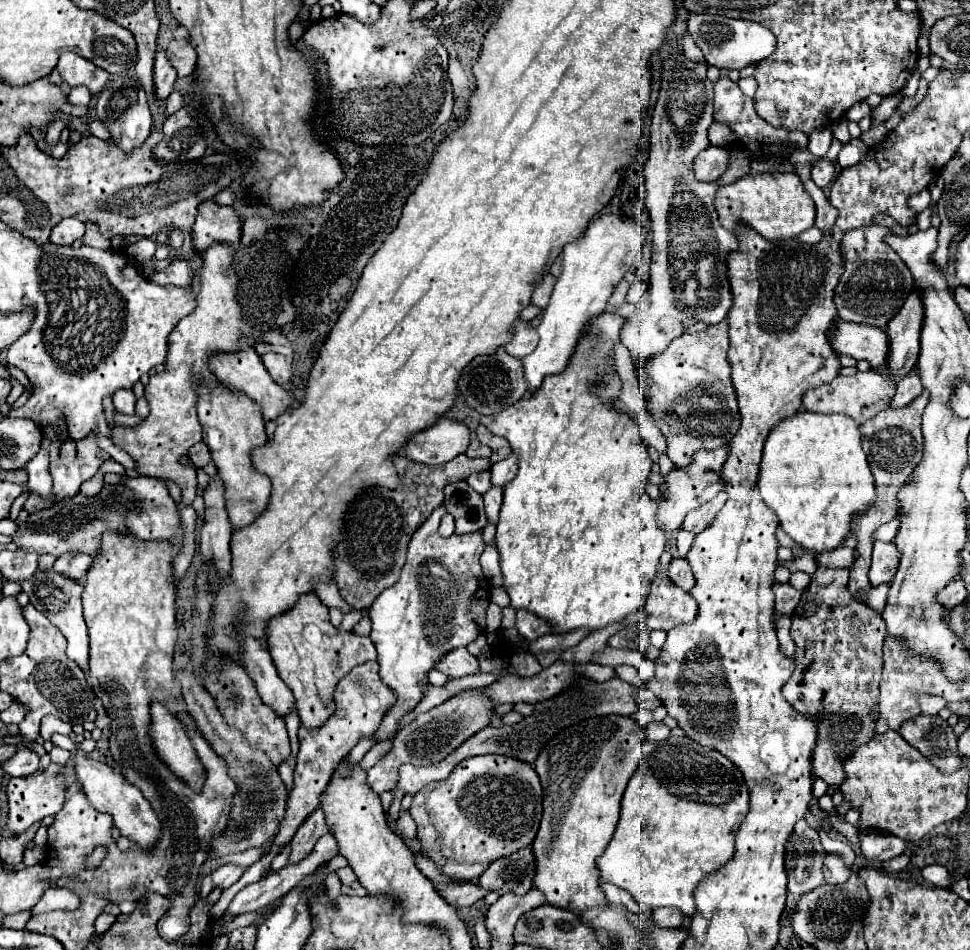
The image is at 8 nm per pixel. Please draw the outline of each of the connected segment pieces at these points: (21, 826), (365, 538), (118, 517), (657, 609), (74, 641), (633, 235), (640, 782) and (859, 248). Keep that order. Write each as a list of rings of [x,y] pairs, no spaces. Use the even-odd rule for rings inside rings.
[[[49,764],[47,770],[35,772],[25,778],[11,778],[7,784],[7,824],[5,830],[13,834],[25,832],[33,822],[43,820],[45,816],[55,816],[65,802],[65,786],[63,786],[63,766]]]
[[[467,454],[455,456],[453,460],[445,462],[445,464],[437,464],[437,466],[429,466],[429,464],[419,464],[419,462],[411,462],[405,456],[393,456],[391,458],[397,474],[399,474],[399,488],[389,490],[383,486],[373,486],[363,490],[353,502],[351,508],[345,512],[343,516],[343,534],[345,540],[337,542],[337,546],[333,548],[331,556],[335,562],[335,572],[333,572],[333,582],[339,588],[339,594],[343,596],[343,600],[353,606],[353,608],[367,608],[373,604],[373,600],[383,592],[383,588],[389,588],[395,584],[395,580],[399,578],[399,570],[405,564],[405,552],[407,552],[407,544],[413,536],[413,532],[423,524],[423,520],[433,512],[433,508],[437,508],[443,502],[443,488],[449,482],[455,480],[465,480],[469,474],[473,472],[483,472],[491,468],[489,458],[469,458]]]
[[[103,484],[97,496],[75,494],[73,498],[63,498],[51,508],[29,514],[25,522],[19,524],[13,544],[23,550],[47,552],[61,556],[67,552],[83,552],[95,556],[101,550],[101,538],[105,532],[127,532],[127,514],[139,512],[141,504],[135,500],[133,490],[125,484]]]
[[[657,574],[653,578],[653,584],[651,584],[651,594],[647,600],[647,614],[649,614],[649,618],[645,620],[645,624],[651,630],[671,630],[677,624],[687,624],[687,622],[693,622],[697,618],[697,602],[687,592],[677,588],[669,580],[667,574]]]
[[[53,568],[49,570],[37,570],[29,580],[21,582],[23,592],[29,596],[31,604],[43,612],[51,624],[55,624],[63,636],[67,638],[67,656],[79,666],[83,668],[85,676],[89,672],[89,636],[87,636],[87,626],[83,620],[83,608],[81,608],[81,594],[83,594],[83,586],[59,576]]]
[[[605,214],[597,220],[591,220],[585,234],[563,248],[563,270],[557,276],[553,294],[547,308],[543,308],[541,322],[537,326],[539,344],[531,354],[521,358],[527,380],[527,396],[541,388],[545,376],[559,374],[569,366],[587,322],[605,312],[615,286],[639,258],[645,238],[647,230],[643,230],[635,220]]]
[[[669,736],[665,740],[659,740],[659,742],[643,742],[641,744],[641,764],[637,768],[637,772],[633,774],[633,778],[629,780],[627,784],[627,790],[623,794],[623,800],[621,800],[621,816],[619,816],[619,824],[617,824],[617,830],[613,834],[613,838],[609,840],[605,852],[597,858],[597,868],[601,870],[601,878],[605,882],[611,882],[611,884],[617,884],[621,886],[623,890],[627,890],[637,902],[641,908],[657,908],[657,906],[673,906],[677,908],[683,916],[693,916],[695,914],[695,898],[693,898],[693,892],[697,888],[697,884],[707,876],[707,874],[713,874],[717,872],[723,864],[727,864],[731,858],[733,858],[733,852],[735,852],[735,834],[743,822],[743,818],[747,816],[749,812],[749,786],[745,784],[745,778],[743,778],[743,772],[727,758],[723,756],[721,752],[717,752],[715,748],[709,748],[709,746],[701,746],[697,744],[695,740],[683,736],[683,738],[675,738],[675,736]]]
[[[863,226],[863,228],[853,228],[847,230],[843,240],[841,240],[841,256],[843,256],[843,268],[845,272],[841,274],[841,280],[835,288],[835,304],[839,310],[839,316],[847,322],[859,322],[859,324],[867,324],[867,326],[879,326],[885,328],[887,322],[901,310],[901,304],[909,298],[909,294],[913,292],[913,276],[909,272],[909,268],[903,264],[903,260],[897,256],[897,252],[893,252],[885,242],[883,236],[889,234],[887,228],[881,226]]]

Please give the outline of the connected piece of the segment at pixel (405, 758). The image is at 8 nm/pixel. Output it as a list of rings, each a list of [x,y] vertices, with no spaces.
[[[467,690],[467,692],[461,692],[461,694],[453,696],[453,698],[449,698],[441,706],[417,716],[411,724],[407,724],[403,730],[397,732],[397,736],[393,740],[393,748],[367,772],[369,788],[373,792],[377,792],[377,794],[393,790],[393,786],[399,780],[397,770],[405,762],[415,764],[415,766],[427,766],[427,764],[443,760],[463,740],[467,740],[471,734],[479,732],[481,728],[485,728],[489,724],[493,708],[495,708],[495,704],[485,702],[481,694],[477,694],[473,690]]]

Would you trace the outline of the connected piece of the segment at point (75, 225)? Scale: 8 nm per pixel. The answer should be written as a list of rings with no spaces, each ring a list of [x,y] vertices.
[[[65,218],[51,230],[53,244],[73,244],[85,234],[85,224],[79,218]]]

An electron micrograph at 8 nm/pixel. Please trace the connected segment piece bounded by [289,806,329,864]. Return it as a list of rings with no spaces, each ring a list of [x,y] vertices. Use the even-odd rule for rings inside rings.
[[[319,806],[319,808],[313,810],[313,812],[307,816],[307,820],[297,828],[297,832],[295,832],[293,840],[291,840],[291,858],[289,858],[289,862],[293,864],[293,862],[303,860],[303,858],[311,852],[313,844],[317,842],[317,838],[321,838],[325,832],[329,832],[329,826],[327,826],[327,822],[325,822],[325,812],[323,812],[323,808]]]

